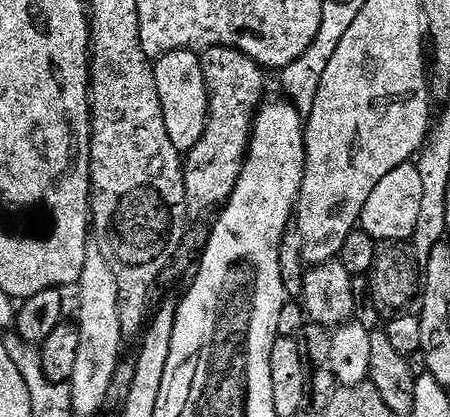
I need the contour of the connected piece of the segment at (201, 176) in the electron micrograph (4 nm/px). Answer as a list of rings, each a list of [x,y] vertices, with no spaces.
[[[207,47],[200,55],[204,69],[204,81],[210,94],[210,112],[206,118],[204,137],[196,141],[190,151],[185,152],[182,172],[184,173],[184,193],[186,205],[191,212],[210,211],[221,208],[229,199],[240,181],[242,165],[246,162],[246,153],[250,150],[250,135],[254,132],[254,117],[263,106],[262,94],[266,91],[266,79],[263,68],[252,57],[240,53],[231,47]]]

